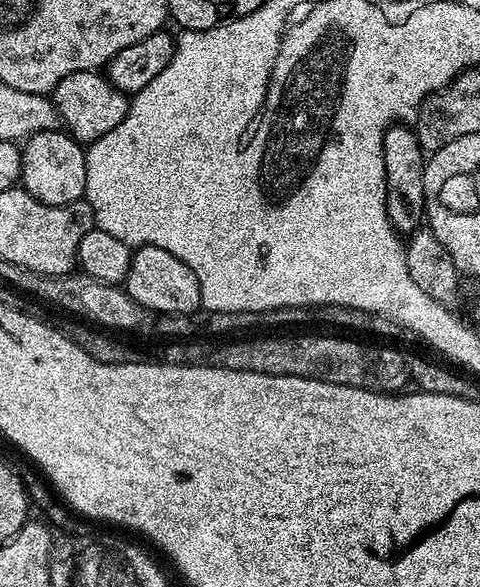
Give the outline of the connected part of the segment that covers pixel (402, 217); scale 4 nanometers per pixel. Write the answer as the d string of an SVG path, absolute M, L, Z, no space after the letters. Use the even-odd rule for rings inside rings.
M393 124L383 136L383 168L385 169L385 211L393 229L409 236L422 229L425 217L423 172L427 161L417 139L416 129L409 124Z

